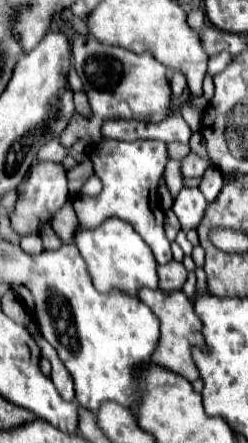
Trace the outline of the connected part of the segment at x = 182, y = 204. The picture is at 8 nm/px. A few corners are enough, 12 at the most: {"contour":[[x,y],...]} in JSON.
{"contour":[[185,185],[173,203],[183,231],[197,229],[207,209],[199,187]]}

